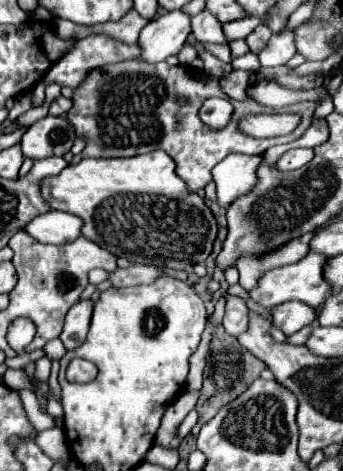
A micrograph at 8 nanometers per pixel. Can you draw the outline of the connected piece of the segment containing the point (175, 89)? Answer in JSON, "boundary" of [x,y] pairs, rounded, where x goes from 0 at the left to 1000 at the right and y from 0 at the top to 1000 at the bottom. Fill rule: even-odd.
{"boundary":[[[356,130],[338,138],[309,138],[303,146],[280,146],[257,159],[257,168],[216,189],[216,223],[198,236],[198,253],[251,299],[251,316],[210,338],[210,350],[239,342],[245,333],[385,333],[437,325],[449,316],[478,316],[513,342],[513,367],[548,389],[560,406],[601,397],[618,384],[618,355],[641,346],[671,325],[717,325],[752,329],[770,325],[787,308],[845,304],[869,295],[904,265],[904,248],[915,240],[921,219],[886,214],[875,223],[851,223],[840,231],[787,231],[758,227],[741,210],[682,214],[659,206],[636,172],[595,176],[571,151],[536,138],[490,138],[490,134],[408,134],[408,130]],[[519,206],[542,206],[536,219],[519,219]],[[606,206],[653,206],[682,223],[682,244],[665,270],[647,278],[612,278],[577,248],[583,223]],[[741,240],[875,240],[880,261],[851,278],[851,287],[828,291],[776,291],[746,295],[700,282],[694,261],[711,244]]]}

